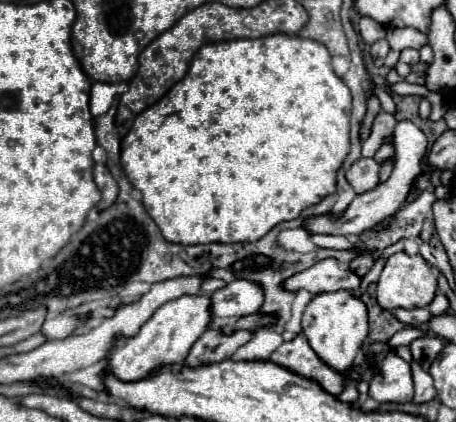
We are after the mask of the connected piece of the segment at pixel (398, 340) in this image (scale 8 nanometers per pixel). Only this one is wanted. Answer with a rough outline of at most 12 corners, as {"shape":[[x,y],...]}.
{"shape":[[403,328],[389,338],[391,348],[423,338],[421,328]]}

